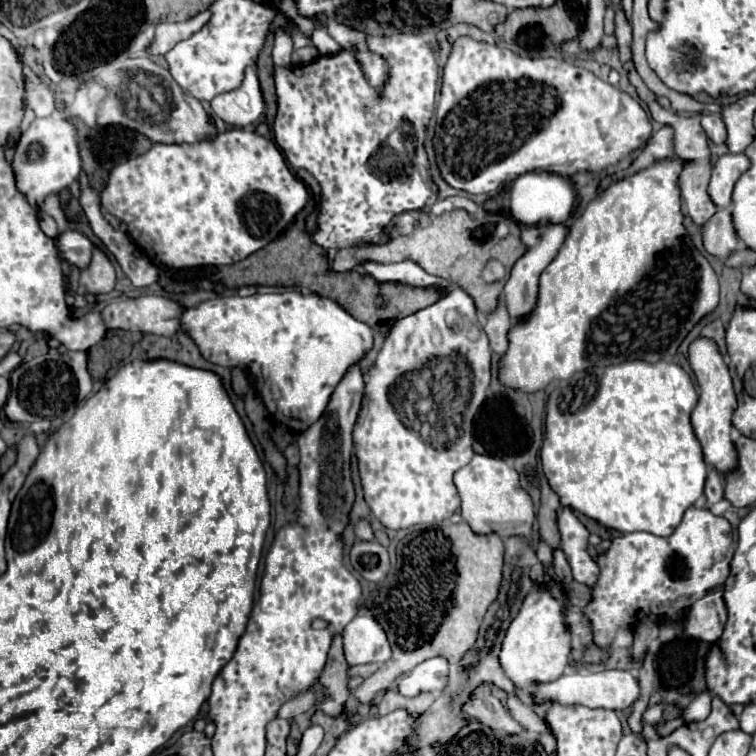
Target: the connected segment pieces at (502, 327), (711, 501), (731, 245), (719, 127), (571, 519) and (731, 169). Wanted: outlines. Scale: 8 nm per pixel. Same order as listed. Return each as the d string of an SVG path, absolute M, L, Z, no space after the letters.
M501 299L497 311L487 317L487 325L485 325L485 333L489 337L491 349L497 355L505 355L505 351L509 347L509 331L511 331L511 319L509 319L509 313L505 311L505 303Z
M709 471L705 481L705 497L707 497L707 509L723 499L723 477L717 471Z
M719 209L713 219L709 219L709 223L705 223L705 227L701 227L703 231L703 243L705 249L719 257L719 259L727 259L733 251L737 251L739 245L739 237L733 225L733 213L731 209Z
M717 113L705 115L705 133L713 143L725 141L725 125L721 123L721 117Z
M563 509L559 511L559 531L561 535L560 545L571 565L573 579L579 583L585 583L589 589L597 583L599 577L599 565L591 559L587 547L589 547L589 531L585 525L573 515L573 511L566 509L566 515L563 515Z
M727 153L719 157L713 167L711 183L709 183L709 197L717 207L731 207L733 203L733 187L737 179L749 169L747 155L733 155Z

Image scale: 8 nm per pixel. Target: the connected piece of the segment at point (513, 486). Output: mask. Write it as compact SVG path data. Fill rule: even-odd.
M475 455L469 465L457 471L455 485L461 495L461 515L477 535L499 535L501 539L525 537L533 545L533 501L525 487L519 483L521 475L509 467L501 457ZM519 525L519 531L505 531L505 527Z

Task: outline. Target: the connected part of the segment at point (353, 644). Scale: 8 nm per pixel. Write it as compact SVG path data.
M359 615L343 629L343 651L349 665L385 663L391 659L387 633L373 615Z

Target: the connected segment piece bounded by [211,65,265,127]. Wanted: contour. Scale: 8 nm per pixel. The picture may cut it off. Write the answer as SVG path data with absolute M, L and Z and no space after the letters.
M255 65L247 67L237 89L221 93L211 101L211 109L233 127L249 127L265 113L265 97L255 71Z

